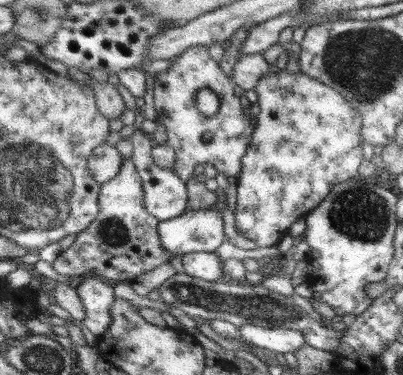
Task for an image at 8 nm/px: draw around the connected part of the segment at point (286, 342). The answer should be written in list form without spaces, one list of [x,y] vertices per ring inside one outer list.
[[[246,322],[238,326],[242,341],[271,350],[279,356],[286,352],[294,352],[305,344],[299,331],[288,330],[288,328],[264,328],[262,325],[256,326]]]

